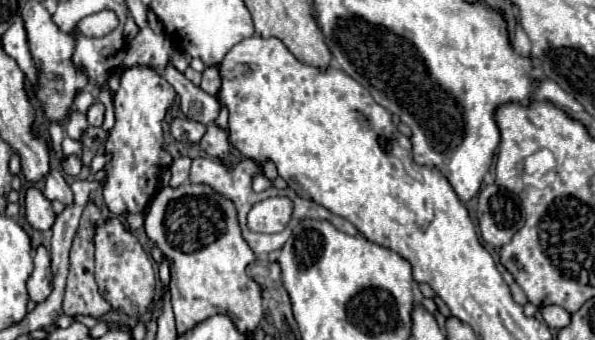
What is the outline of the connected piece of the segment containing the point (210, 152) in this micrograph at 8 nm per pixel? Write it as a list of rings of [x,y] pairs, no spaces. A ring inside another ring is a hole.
[[[208,125],[208,131],[200,141],[200,149],[212,159],[226,159],[230,155],[230,143],[226,131],[218,129],[216,125]]]

